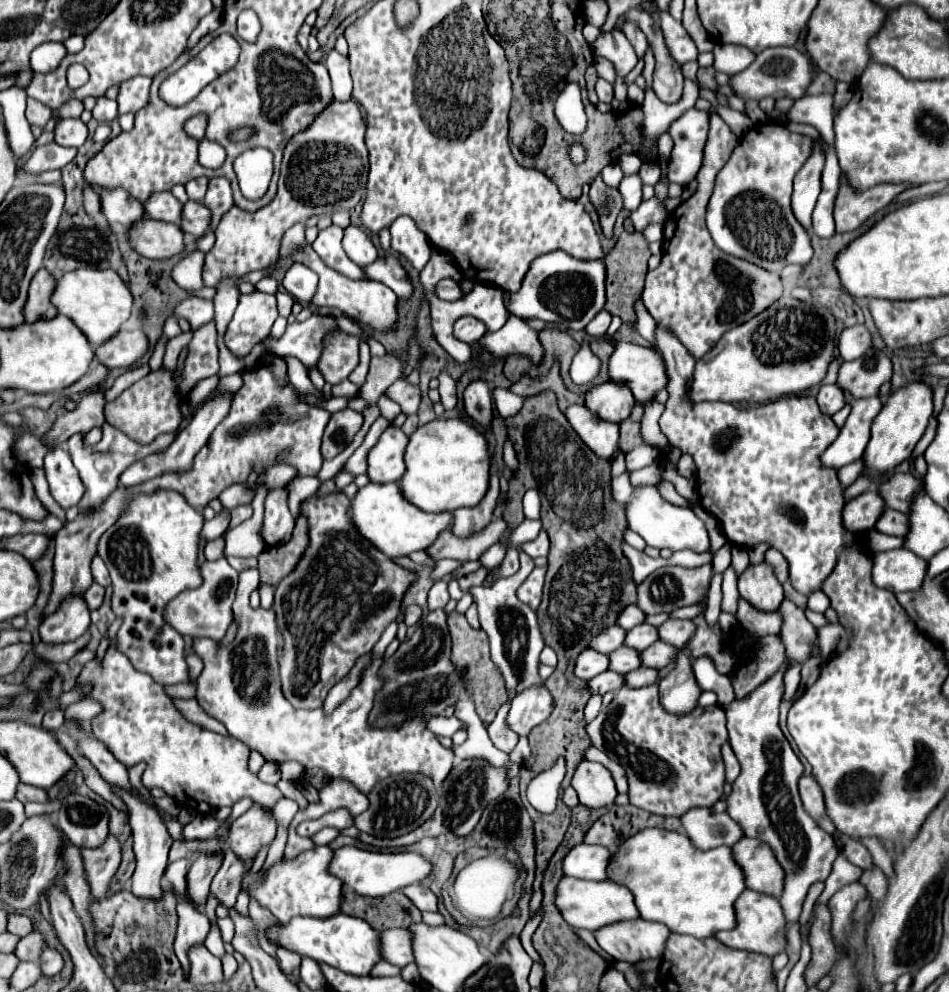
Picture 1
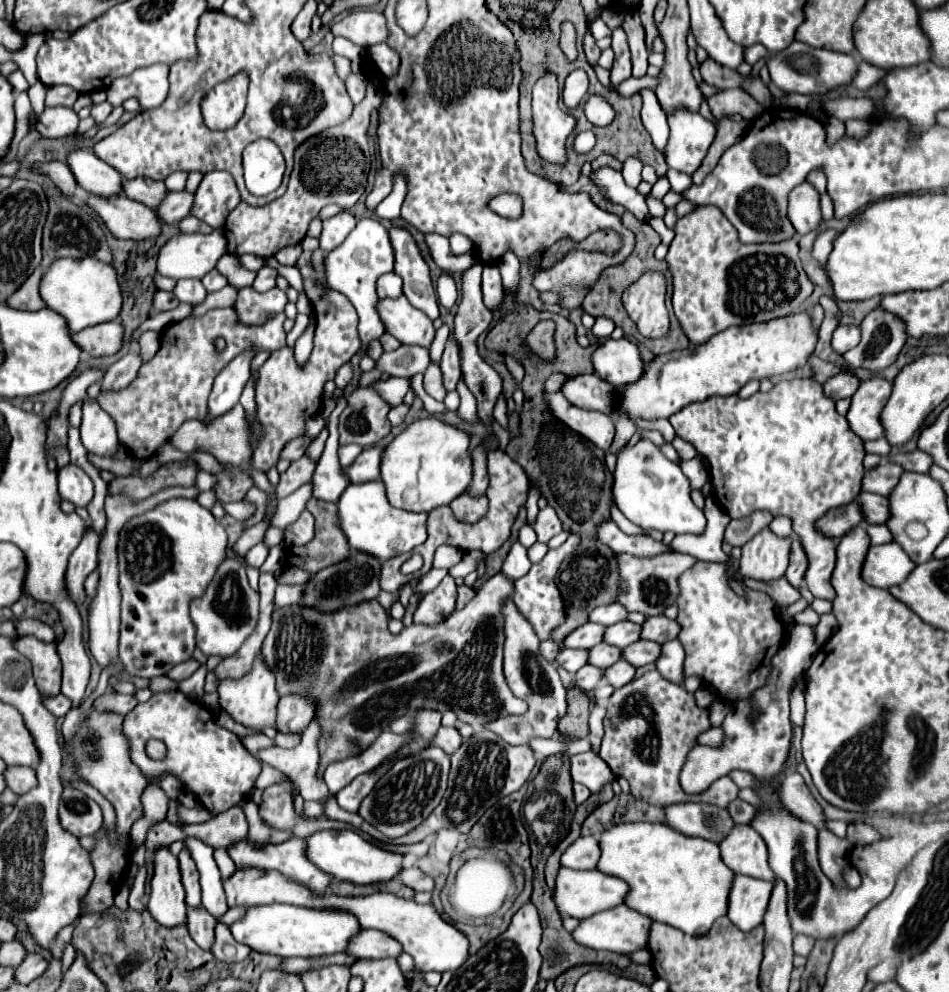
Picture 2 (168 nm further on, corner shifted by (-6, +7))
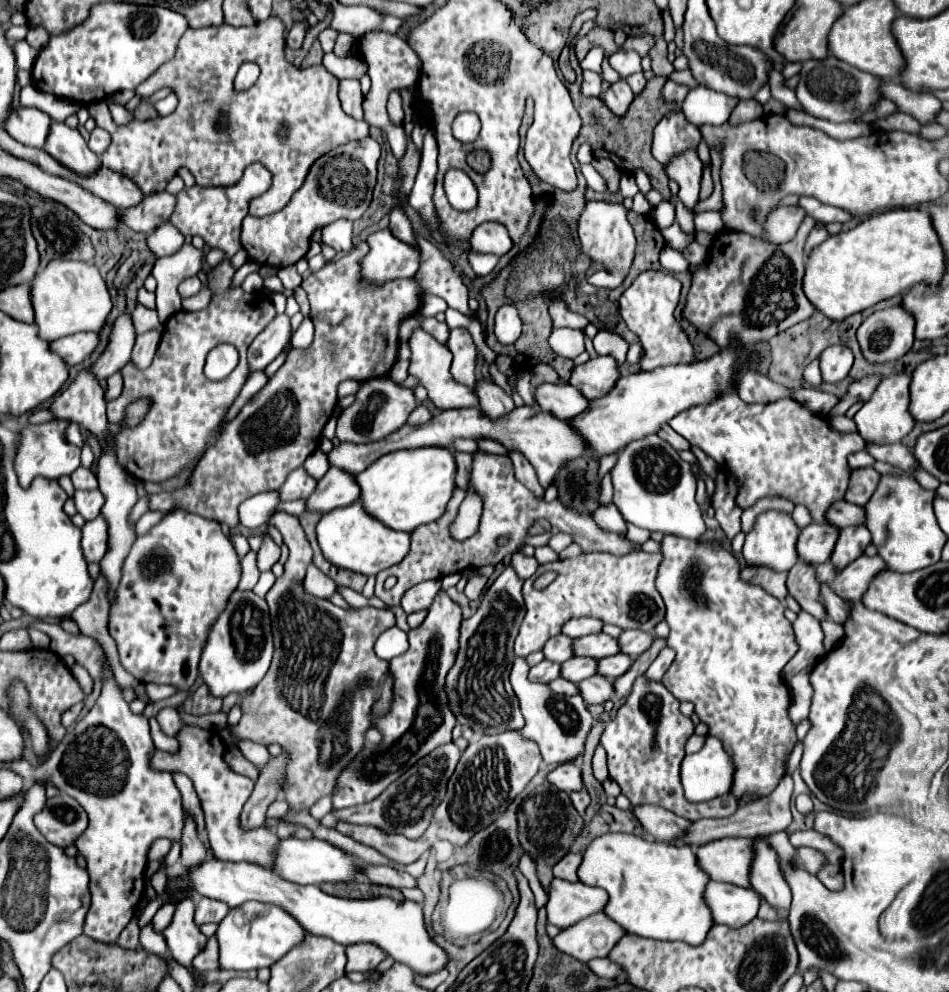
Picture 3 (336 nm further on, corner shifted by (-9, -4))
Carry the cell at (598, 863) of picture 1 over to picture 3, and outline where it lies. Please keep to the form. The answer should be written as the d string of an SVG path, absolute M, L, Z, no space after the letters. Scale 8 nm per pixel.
M569 852L563 860L559 860L553 868L553 874L555 878L563 878L563 880L569 880L569 882L579 882L579 876L577 876L577 870L579 870L579 864L583 862L583 854L573 854Z

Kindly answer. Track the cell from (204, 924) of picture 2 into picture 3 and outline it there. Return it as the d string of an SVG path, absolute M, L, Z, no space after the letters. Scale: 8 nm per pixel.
M201 898L197 908L195 908L195 924L203 926L203 924L219 924L219 920L223 920L223 916L227 916L229 908L227 904L219 902L219 900L211 900L211 898Z

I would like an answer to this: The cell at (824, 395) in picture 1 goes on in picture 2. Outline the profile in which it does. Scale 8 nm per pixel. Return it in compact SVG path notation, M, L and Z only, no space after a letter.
M838 373L834 377L830 377L826 383L824 383L824 393L826 397L830 397L832 401L838 401L838 399L846 399L846 397L852 397L856 393L856 389L860 387L860 379L852 373Z

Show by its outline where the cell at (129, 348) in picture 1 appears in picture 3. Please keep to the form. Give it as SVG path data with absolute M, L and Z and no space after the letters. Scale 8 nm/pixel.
M79 332L51 342L51 350L57 352L69 366L85 362L97 346L99 346L97 332Z

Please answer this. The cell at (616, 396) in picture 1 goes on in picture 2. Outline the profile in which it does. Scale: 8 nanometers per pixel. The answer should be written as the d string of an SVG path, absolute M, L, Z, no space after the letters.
M596 375L568 377L562 385L562 395L580 409L592 409L600 413L612 413L614 409L614 389L600 381Z

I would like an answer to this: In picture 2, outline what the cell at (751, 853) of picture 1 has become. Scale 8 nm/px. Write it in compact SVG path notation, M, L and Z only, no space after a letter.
M734 825L732 831L718 843L722 861L734 871L734 875L748 875L754 879L774 881L776 875L768 867L768 849L764 847L764 839L750 825Z

